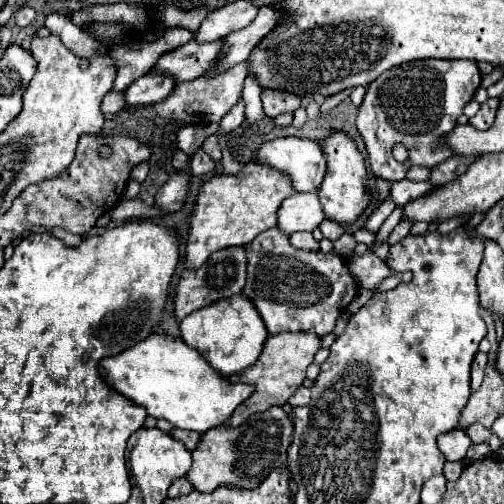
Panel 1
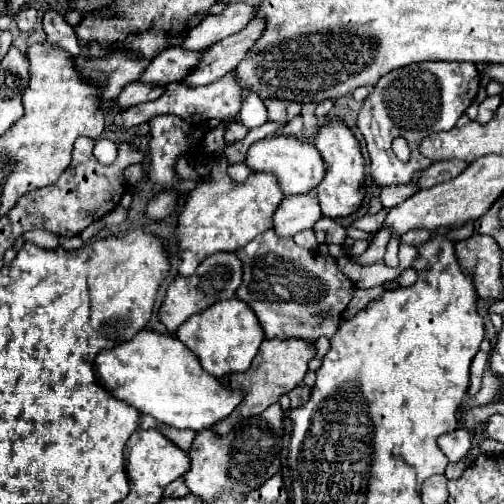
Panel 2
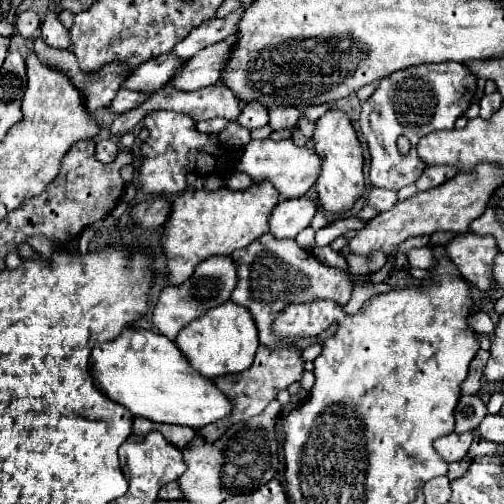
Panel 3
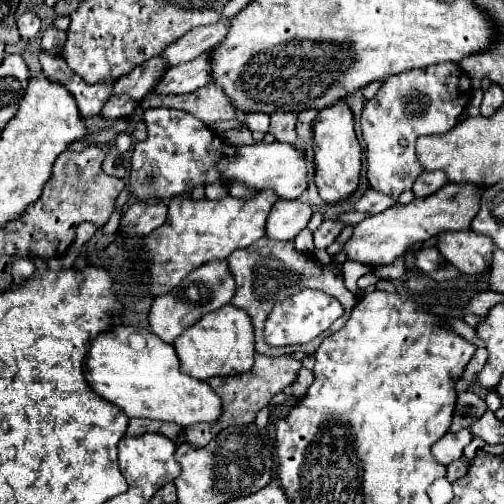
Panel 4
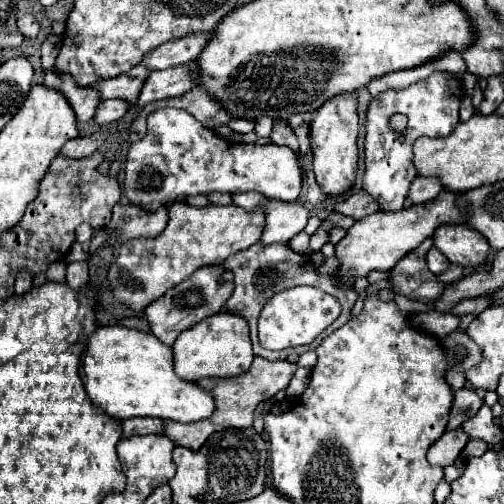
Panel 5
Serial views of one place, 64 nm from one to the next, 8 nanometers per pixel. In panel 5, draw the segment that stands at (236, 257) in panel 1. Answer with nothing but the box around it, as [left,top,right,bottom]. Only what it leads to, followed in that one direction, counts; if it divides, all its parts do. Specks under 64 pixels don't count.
[146,266,234,346]

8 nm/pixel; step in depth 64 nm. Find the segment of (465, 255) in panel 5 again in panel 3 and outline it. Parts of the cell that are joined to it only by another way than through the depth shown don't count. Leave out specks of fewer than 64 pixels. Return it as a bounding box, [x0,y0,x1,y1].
[444,232,498,290]

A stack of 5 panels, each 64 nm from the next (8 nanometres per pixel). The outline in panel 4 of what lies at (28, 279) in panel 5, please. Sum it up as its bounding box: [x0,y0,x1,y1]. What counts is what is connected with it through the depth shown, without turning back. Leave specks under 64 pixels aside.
[12,259,35,284]

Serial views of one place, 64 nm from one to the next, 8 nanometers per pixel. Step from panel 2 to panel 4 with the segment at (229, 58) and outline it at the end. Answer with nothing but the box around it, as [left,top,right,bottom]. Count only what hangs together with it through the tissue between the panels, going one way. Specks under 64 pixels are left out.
[148,52,210,94]

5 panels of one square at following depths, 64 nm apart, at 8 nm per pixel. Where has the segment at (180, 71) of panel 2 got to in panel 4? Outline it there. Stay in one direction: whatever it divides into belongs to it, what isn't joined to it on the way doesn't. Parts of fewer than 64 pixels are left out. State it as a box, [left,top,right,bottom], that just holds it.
[112,56,164,102]

